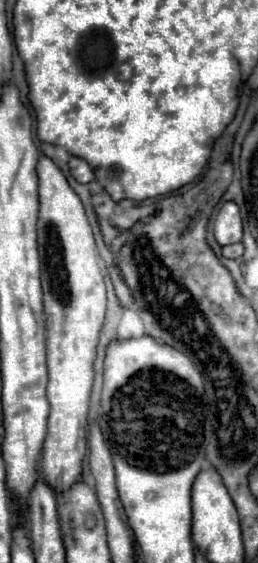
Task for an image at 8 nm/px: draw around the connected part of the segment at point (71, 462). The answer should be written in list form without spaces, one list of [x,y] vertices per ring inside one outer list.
[[[44,154],[38,156],[38,188],[40,188],[40,212],[38,212],[38,252],[42,264],[42,292],[44,292],[44,312],[46,312],[46,336],[48,336],[48,432],[42,450],[42,474],[46,482],[62,492],[74,484],[82,474],[82,458],[86,452],[86,418],[90,406],[90,390],[94,380],[94,358],[98,334],[106,312],[106,286],[104,286],[104,266],[98,254],[92,228],[88,224],[86,212],[78,194],[70,188],[64,172]]]

